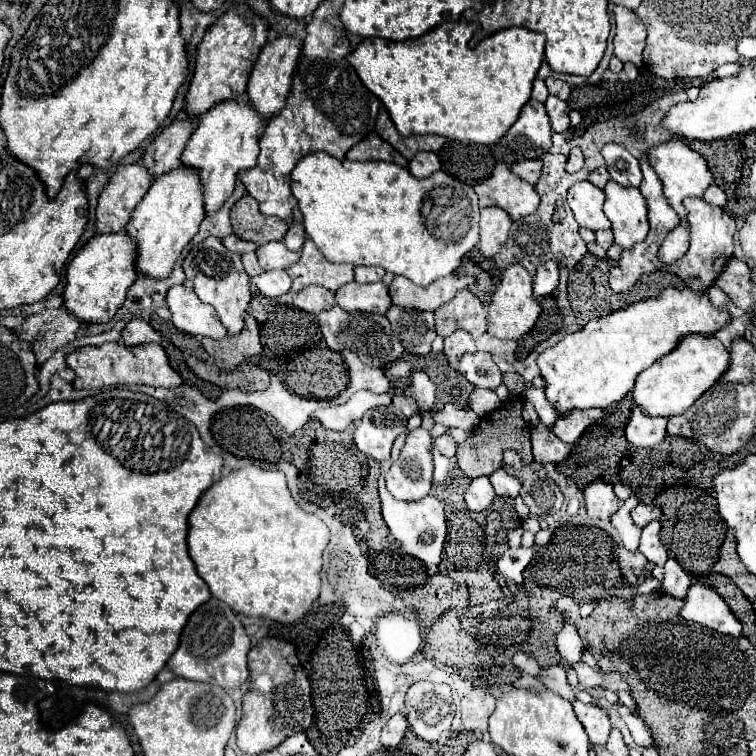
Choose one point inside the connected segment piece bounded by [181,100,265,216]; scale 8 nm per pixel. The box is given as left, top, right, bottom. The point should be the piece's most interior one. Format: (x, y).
(225, 142)

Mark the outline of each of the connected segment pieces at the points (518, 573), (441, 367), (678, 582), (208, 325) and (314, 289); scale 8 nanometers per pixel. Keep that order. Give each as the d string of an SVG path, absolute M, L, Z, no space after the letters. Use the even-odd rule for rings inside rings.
M508 548L505 553L499 558L497 568L499 572L509 578L511 582L523 585L523 570L527 568L527 564L533 558L535 548Z
M431 352L431 358L417 358L417 356L411 356L411 370L423 370L435 384L437 384L437 396L439 396L439 402L443 402L443 406L447 402L453 402L457 400L461 406L467 406L467 398L473 390L471 384L467 384L467 380L463 380L463 376L447 362L445 354L433 354ZM453 386L459 386L459 390L463 392L461 398L453 398L451 396L451 388Z
M669 558L667 564L664 564L661 591L665 594L673 594L675 598L683 600L687 588L689 588L689 574L675 559Z
M189 284L173 286L167 292L167 306L173 314L173 324L179 330L193 336L209 336L215 340L227 336L227 330L219 322L215 308L211 308L211 304L203 304Z
M307 286L301 292L287 292L283 296L277 298L281 304L287 306L295 306L299 310L311 312L311 314L319 314L331 306L335 306L335 296L331 290L323 288L323 286Z

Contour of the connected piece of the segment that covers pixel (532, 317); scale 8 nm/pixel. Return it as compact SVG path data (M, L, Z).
M511 264L503 272L501 284L491 298L489 312L487 312L487 332L491 336L495 336L495 338L521 338L523 334L527 334L535 326L535 322L541 314L541 306L535 302L531 286L533 286L533 278L521 264Z

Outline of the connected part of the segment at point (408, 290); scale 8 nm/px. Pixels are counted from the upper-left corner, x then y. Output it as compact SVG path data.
M395 276L389 286L393 304L415 310L437 310L441 304L449 302L459 290L471 286L475 280L471 276L447 276L435 280L431 286L421 288L403 276Z

